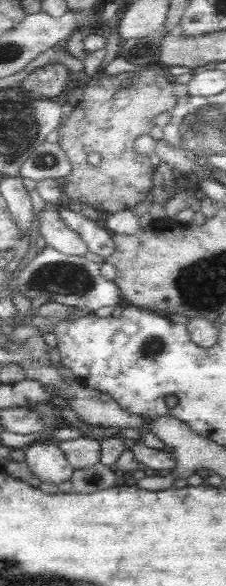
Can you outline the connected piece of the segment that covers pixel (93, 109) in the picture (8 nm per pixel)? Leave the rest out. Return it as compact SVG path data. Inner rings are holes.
M160 66L160 67L147 67L146 70L141 72L122 72L117 75L107 75L104 73L103 75L95 75L93 79L86 80L82 84L82 88L84 91L83 100L79 101L77 105L73 105L75 110L68 116L63 117L61 121L61 125L59 125L59 137L58 142L59 145L65 150L67 154L67 158L71 160L71 173L67 175L65 178L68 182L65 185L62 185L62 195L64 200L66 199L73 199L73 201L78 201L81 203L86 203L87 205L93 207L93 209L99 211L106 211L107 213L115 213L121 210L130 209L130 207L135 207L138 203L141 203L151 192L155 191L155 185L153 184L153 176L152 176L152 164L148 160L147 155L139 154L133 148L135 143L135 139L143 134L149 134L150 129L155 125L155 117L157 115L162 114L164 112L169 112L175 105L177 104L177 96L174 94L173 91L174 86L174 79L171 74L169 74L167 67ZM91 153L99 153L99 157L101 157L101 162L93 166L87 162L87 157L91 155Z

